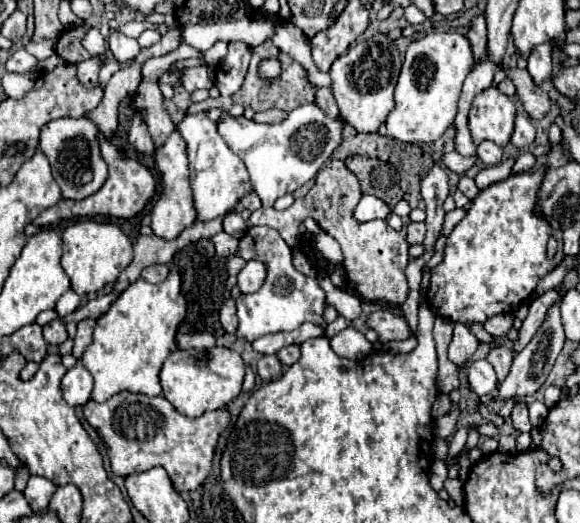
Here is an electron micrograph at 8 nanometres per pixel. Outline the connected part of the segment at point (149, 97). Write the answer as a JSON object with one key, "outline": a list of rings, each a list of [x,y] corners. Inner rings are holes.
{"outline":[[[141,82],[137,92],[141,92],[141,116],[149,128],[149,134],[155,146],[161,146],[169,134],[175,130],[175,124],[163,104],[163,94],[159,82]]]}

